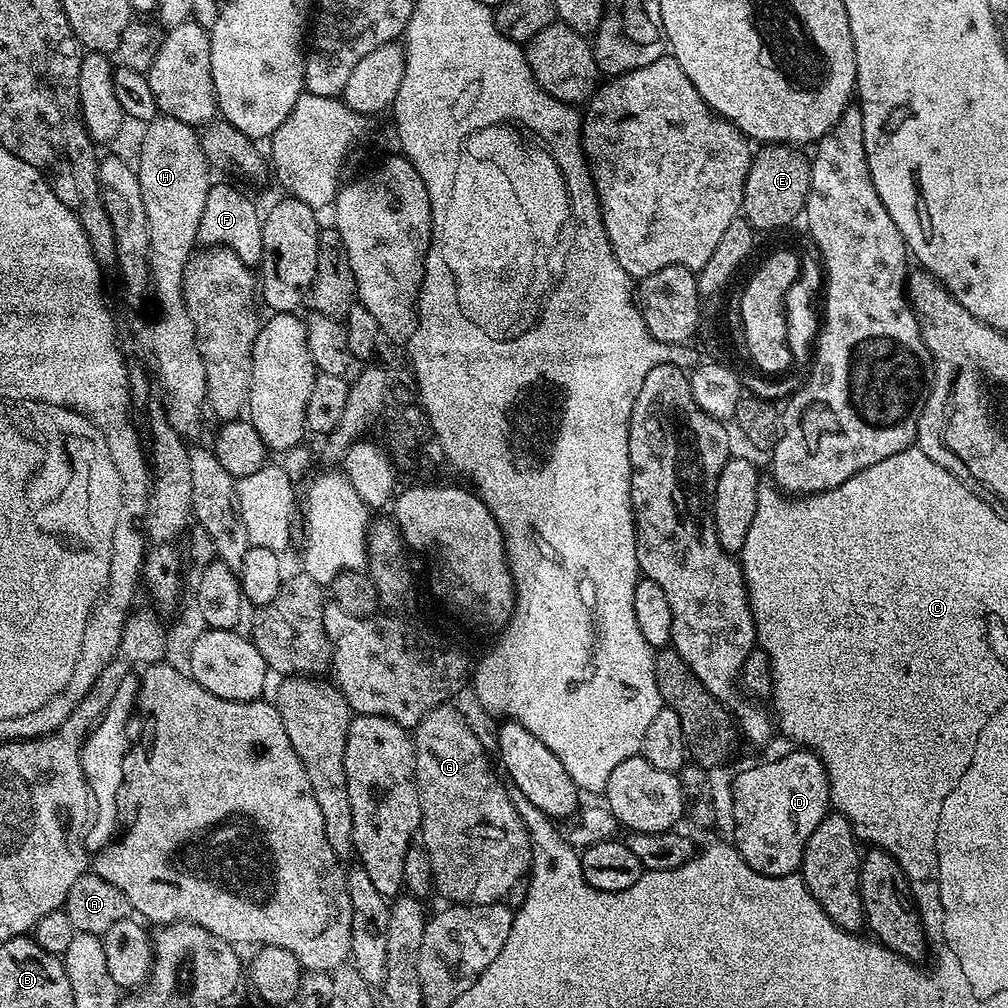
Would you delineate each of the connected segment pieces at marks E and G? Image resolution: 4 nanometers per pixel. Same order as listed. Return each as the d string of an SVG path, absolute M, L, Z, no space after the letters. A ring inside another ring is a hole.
M766 144L753 155L752 165L746 174L742 216L757 233L772 232L801 219L808 200L812 165L809 157L800 152L803 151L796 146Z
M446 703L439 708L431 708L414 729L416 789L420 795L418 836L429 856L435 891L440 891L448 899L445 901L458 904L495 904L503 901L504 895L520 879L523 881L529 875L532 843L528 837L525 817L520 817L519 810L512 805L505 781L498 775L495 767L492 769L488 765L483 742L464 721L463 714L452 707L451 703Z

